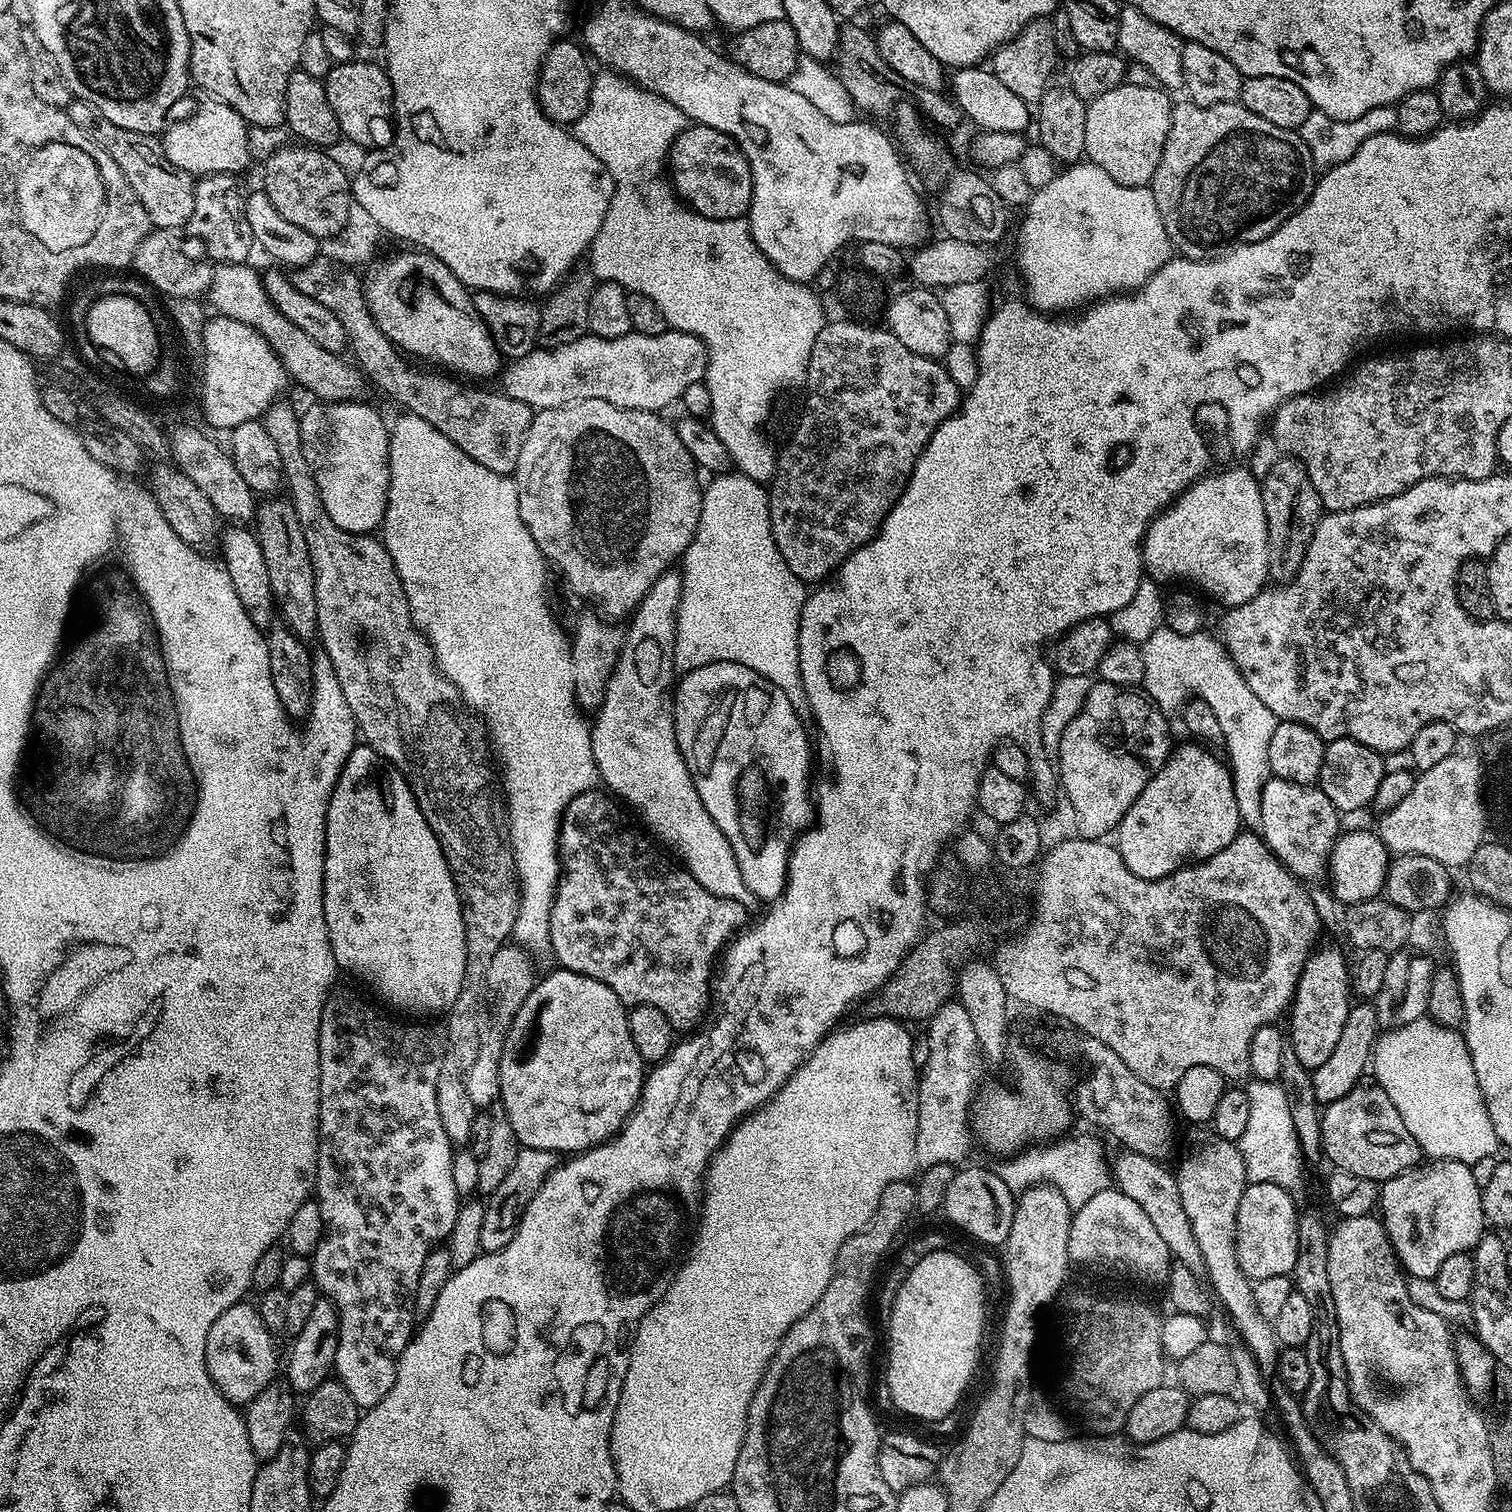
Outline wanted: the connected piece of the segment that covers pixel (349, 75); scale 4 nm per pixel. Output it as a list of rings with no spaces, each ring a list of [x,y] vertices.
[[[348,60],[345,64],[333,63],[332,69],[327,76],[323,77],[326,98],[330,98],[330,110],[334,110],[334,118],[338,118],[340,135],[346,141],[353,140],[356,144],[361,144],[364,150],[379,150],[392,143],[392,133],[394,131],[394,120],[392,110],[392,83],[387,71],[376,64],[371,64],[368,60]]]

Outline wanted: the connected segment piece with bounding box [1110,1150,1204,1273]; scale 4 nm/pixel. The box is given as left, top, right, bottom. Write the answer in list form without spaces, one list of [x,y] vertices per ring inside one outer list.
[[[1120,1150],[1110,1164],[1110,1176],[1115,1187],[1120,1189],[1126,1198],[1134,1198],[1143,1212],[1150,1217],[1150,1223],[1158,1229],[1162,1242],[1166,1242],[1168,1254],[1178,1264],[1185,1264],[1191,1272],[1199,1273],[1204,1267],[1202,1250],[1198,1250],[1198,1241],[1190,1227],[1190,1218],[1182,1210],[1182,1194],[1178,1194],[1178,1182],[1171,1171],[1163,1168],[1159,1159],[1143,1156],[1137,1152]]]

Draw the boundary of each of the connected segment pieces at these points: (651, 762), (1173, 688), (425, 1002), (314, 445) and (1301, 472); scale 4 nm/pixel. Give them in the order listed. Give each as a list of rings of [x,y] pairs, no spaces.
[[[663,572],[654,582],[654,586],[650,586],[648,593],[641,598],[635,612],[631,613],[627,621],[628,628],[626,627],[624,632],[624,645],[621,646],[620,656],[616,660],[616,669],[612,671],[612,677],[604,691],[604,701],[595,713],[596,724],[594,720],[591,725],[594,762],[600,771],[603,787],[613,797],[623,801],[629,809],[632,807],[640,815],[641,822],[653,832],[651,835],[657,841],[665,840],[676,851],[675,859],[699,884],[706,886],[710,894],[747,905],[753,899],[753,894],[746,882],[742,882],[742,872],[738,870],[734,850],[730,850],[730,842],[726,842],[726,834],[718,830],[714,818],[706,814],[706,806],[702,806],[702,798],[698,798],[698,790],[676,741],[672,717],[674,700],[670,693],[674,688],[672,659],[676,641],[676,611],[680,605],[681,594],[680,572]]]
[[[1151,578],[1141,579],[1140,585],[1138,586],[1138,590],[1134,594],[1134,598],[1131,602],[1126,605],[1126,607],[1121,610],[1118,614],[1117,622],[1115,621],[1114,628],[1118,633],[1119,639],[1121,641],[1127,642],[1129,644],[1134,644],[1139,646],[1140,657],[1142,658],[1142,674],[1144,675],[1144,683],[1142,685],[1143,691],[1146,693],[1149,700],[1152,701],[1155,707],[1159,708],[1161,712],[1165,714],[1172,714],[1181,707],[1181,705],[1187,703],[1190,697],[1200,697],[1205,700],[1206,703],[1210,704],[1212,710],[1214,710],[1214,715],[1218,718],[1219,725],[1222,726],[1222,733],[1225,734],[1225,742],[1223,746],[1223,751],[1225,753],[1228,752],[1228,756],[1226,755],[1227,763],[1230,765],[1230,771],[1232,774],[1232,785],[1234,786],[1234,798],[1238,798],[1238,814],[1240,815],[1241,821],[1249,829],[1256,830],[1259,829],[1260,819],[1262,818],[1262,790],[1266,786],[1266,782],[1272,776],[1272,771],[1270,770],[1270,738],[1274,734],[1274,730],[1277,726],[1276,715],[1270,710],[1266,710],[1265,704],[1259,700],[1259,698],[1254,695],[1254,690],[1250,690],[1250,686],[1246,686],[1246,678],[1242,678],[1242,674],[1238,670],[1238,666],[1236,663],[1230,658],[1230,654],[1228,653],[1227,648],[1224,646],[1223,639],[1214,637],[1208,633],[1208,630],[1201,630],[1199,632],[1195,632],[1194,634],[1178,634],[1178,630],[1170,630],[1169,628],[1161,626],[1162,624],[1162,591],[1160,592],[1161,585],[1157,583],[1157,581]]]
[[[361,743],[359,746],[353,747],[352,752],[346,758],[343,770],[340,771],[340,777],[336,783],[336,788],[332,792],[330,798],[330,806],[328,807],[328,813],[326,814],[326,842],[324,843],[324,897],[322,898],[322,906],[324,907],[324,913],[326,914],[326,930],[328,931],[328,937],[330,938],[330,946],[332,947],[332,953],[336,959],[337,969],[343,970],[344,968],[348,972],[353,972],[356,976],[361,976],[374,991],[380,992],[380,996],[389,1004],[392,1008],[401,1008],[404,1012],[417,1012],[417,1017],[428,1018],[431,1012],[440,1012],[440,1014],[447,1013],[449,1008],[454,1006],[454,1002],[458,998],[458,994],[462,994],[462,986],[464,985],[464,976],[468,972],[468,951],[466,950],[466,930],[464,929],[464,906],[460,898],[460,891],[456,889],[456,883],[452,877],[452,871],[448,865],[448,859],[446,854],[442,850],[442,846],[438,842],[438,838],[434,834],[434,830],[426,822],[426,818],[422,814],[422,810],[418,806],[418,802],[414,798],[412,793],[412,787],[406,782],[406,778],[401,774],[393,764],[389,764],[388,761],[382,758],[382,754],[378,754],[374,751],[369,744]]]
[[[359,399],[312,402],[305,412],[299,413],[298,419],[304,457],[312,468],[312,477],[318,486],[322,506],[326,506],[326,514],[330,514],[334,526],[342,526],[342,530],[372,534],[383,525],[386,514],[390,428],[370,405],[360,403]]]
[[[1281,458],[1270,466],[1270,472],[1266,478],[1260,481],[1260,501],[1266,514],[1266,526],[1268,527],[1268,562],[1266,576],[1272,582],[1287,582],[1293,580],[1296,571],[1302,566],[1304,555],[1308,553],[1308,543],[1318,526],[1322,515],[1322,505],[1318,498],[1318,490],[1314,490],[1314,482],[1306,474],[1304,465],[1295,458]]]

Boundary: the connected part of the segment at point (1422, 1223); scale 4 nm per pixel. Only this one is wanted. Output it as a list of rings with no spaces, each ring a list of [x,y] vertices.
[[[1437,1160],[1429,1163],[1429,1168],[1425,1166],[1417,1166],[1400,1172],[1394,1178],[1383,1181],[1380,1184],[1380,1202],[1378,1205],[1379,1215],[1384,1222],[1384,1229],[1388,1231],[1388,1237],[1392,1243],[1392,1248],[1396,1251],[1396,1259],[1403,1271],[1409,1277],[1417,1276],[1418,1278],[1426,1278],[1431,1280],[1438,1274],[1438,1266],[1442,1266],[1442,1262],[1446,1262],[1446,1258],[1450,1258],[1450,1254],[1455,1252],[1466,1252],[1476,1247],[1476,1243],[1486,1231],[1486,1221],[1484,1218],[1484,1211],[1482,1210],[1482,1198],[1480,1197],[1481,1188],[1478,1182],[1474,1182],[1474,1174],[1471,1167],[1462,1162],[1454,1162],[1453,1160]]]

